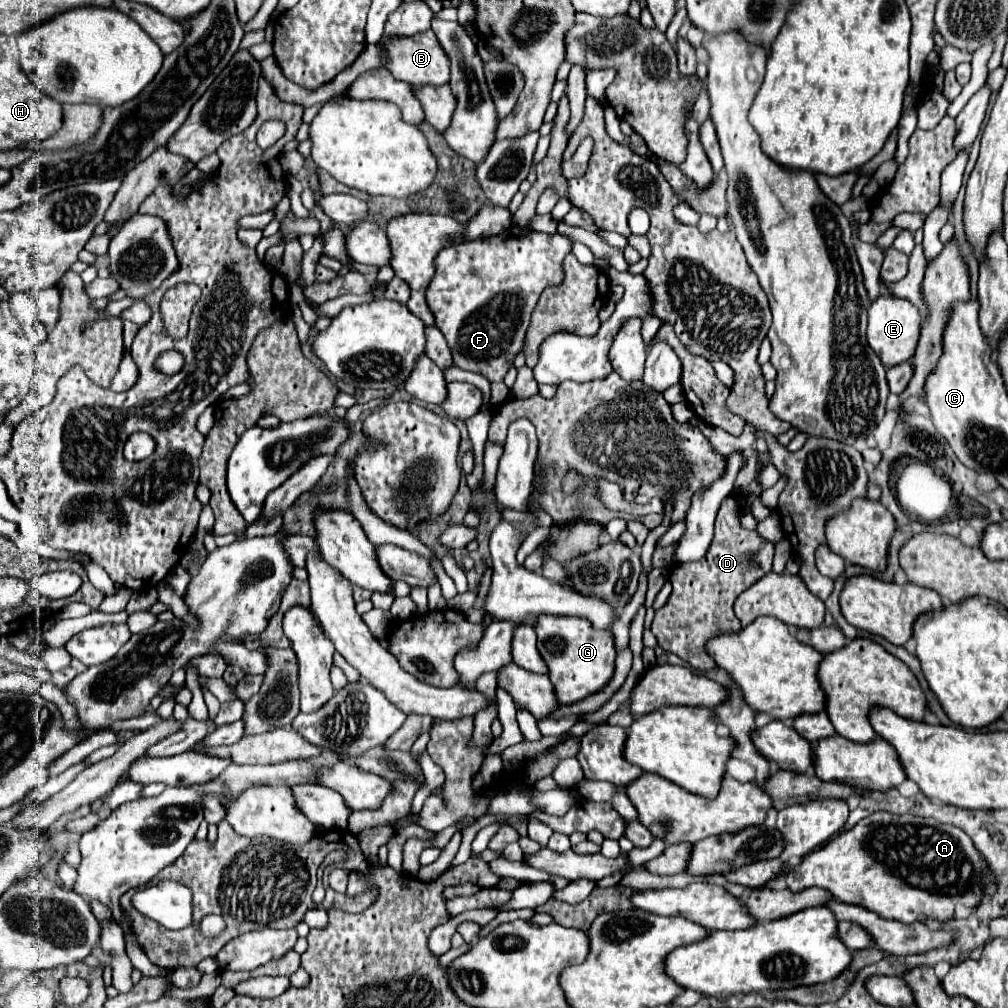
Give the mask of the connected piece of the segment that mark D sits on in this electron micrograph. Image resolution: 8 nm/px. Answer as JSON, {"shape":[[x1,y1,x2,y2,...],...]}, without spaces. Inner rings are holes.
{"shape":[[728,495,718,511,714,539,700,561,692,563,672,563,670,583,672,593,664,607,656,611,652,621,652,633,664,651,676,653,692,669,714,669,714,659,704,651,706,637,720,633,724,629,738,631,740,619,734,615,736,597,754,585,760,577,772,571,774,545,758,535,758,531,748,531,740,525,740,495]]}

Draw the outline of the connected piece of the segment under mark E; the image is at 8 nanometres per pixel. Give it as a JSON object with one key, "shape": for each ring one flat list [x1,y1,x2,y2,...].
{"shape":[[880,295,868,309,868,343,886,367,902,363,914,355,920,333,920,313,908,299,896,295]]}

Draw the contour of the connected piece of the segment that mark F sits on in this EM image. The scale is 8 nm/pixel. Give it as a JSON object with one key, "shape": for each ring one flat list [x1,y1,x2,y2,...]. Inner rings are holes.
{"shape":[[510,227,500,235,488,237,484,241,468,241,438,251,434,261,436,273,426,289,426,303,434,315,434,325,448,341,456,367,480,373,490,383,504,381,508,367,522,347,522,339,530,323,530,313,534,311,540,293,546,285,558,285,562,281,562,259,566,253,570,253,570,247,570,239,560,233,548,235,528,227]]}

